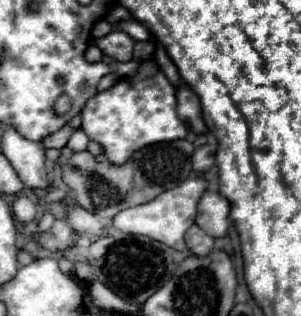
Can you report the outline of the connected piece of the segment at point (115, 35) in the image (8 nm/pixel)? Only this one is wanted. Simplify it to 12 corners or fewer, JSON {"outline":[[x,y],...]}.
{"outline":[[122,30],[98,38],[104,54],[132,60],[134,40]]}

